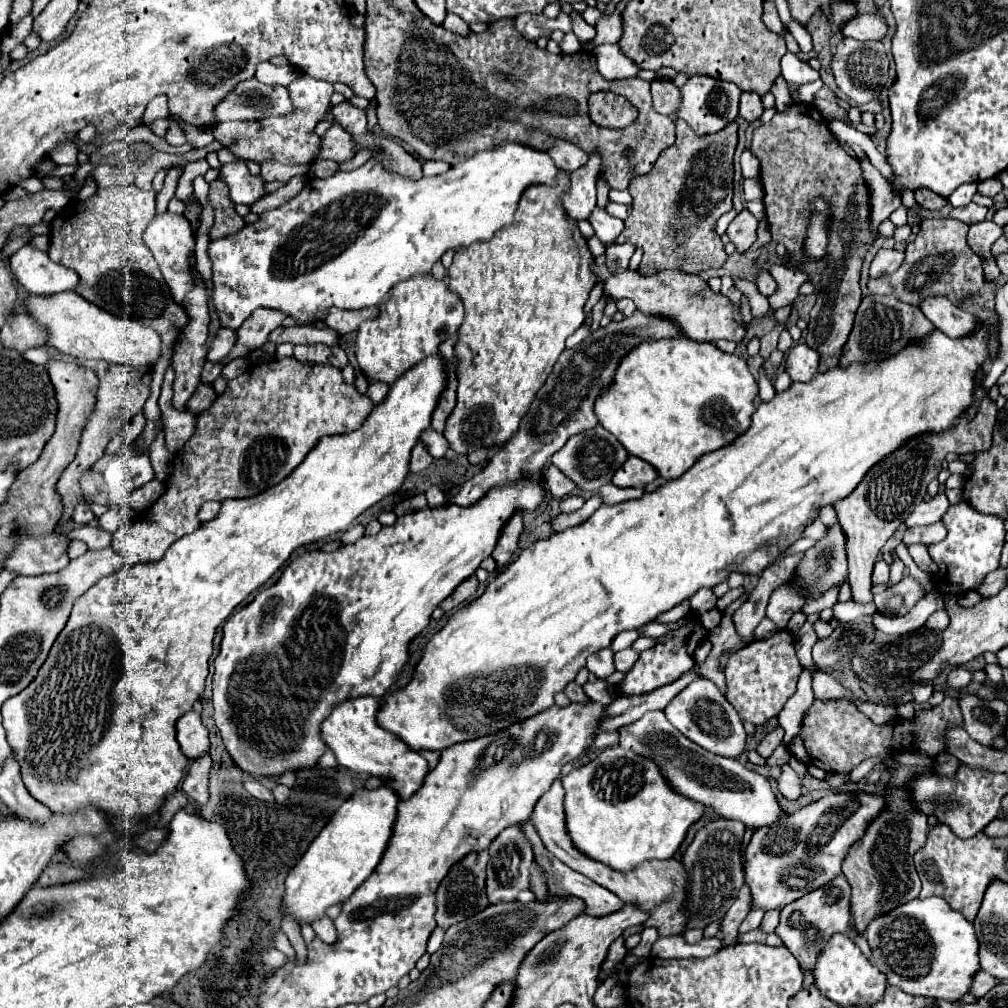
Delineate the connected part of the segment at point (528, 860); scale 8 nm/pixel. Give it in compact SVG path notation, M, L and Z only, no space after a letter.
M517 825L513 827L507 827L505 831L501 831L493 843L489 845L489 877L487 877L487 883L485 883L485 893L487 893L487 899L491 903L505 903L505 901L515 901L517 893L521 889L527 889L531 883L531 865L533 865L533 853L531 853L531 843L523 837L523 833L519 831Z

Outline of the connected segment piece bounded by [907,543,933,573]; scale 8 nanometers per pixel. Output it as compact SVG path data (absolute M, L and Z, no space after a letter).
M913 543L913 545L907 545L907 551L909 551L909 555L913 557L913 561L915 561L921 569L933 573L933 561L931 561L931 557L929 557L925 545L921 545L921 543Z

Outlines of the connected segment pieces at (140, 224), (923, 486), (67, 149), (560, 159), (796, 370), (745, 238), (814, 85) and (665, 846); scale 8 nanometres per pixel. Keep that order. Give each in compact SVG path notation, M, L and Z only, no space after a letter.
M137 185L99 189L87 201L79 201L79 203L71 201L61 213L55 215L55 219L49 225L51 227L49 257L55 263L79 273L81 277L81 285L77 287L79 295L111 315L123 319L135 319L141 325L153 327L163 341L165 353L161 355L161 361L157 361L157 369L153 369L151 395L143 407L147 415L147 425L141 437L137 439L145 451L149 451L149 445L159 425L161 411L157 407L157 399L161 393L163 373L171 357L171 341L175 339L177 329L189 323L187 311L181 305L173 303L169 287L161 277L159 265L155 257L149 253L147 245L143 243L145 227L155 217L155 195L157 195L155 191L143 191Z
M985 371L977 373L975 389L973 389L973 407L977 409L975 417L961 415L955 423L941 431L941 433L921 433L909 441L905 441L899 449L887 455L883 461L873 465L863 481L855 487L851 495L837 501L833 507L837 511L839 523L849 535L847 545L847 559L849 559L849 585L851 585L851 599L859 603L873 601L873 565L881 557L881 547L893 535L893 531L913 513L913 509L923 501L927 495L927 485L937 479L941 471L941 461L945 461L947 453L975 453L985 451L991 447L991 431L997 419L997 403L989 397L983 387Z
M61 141L57 147L51 151L51 161L63 165L63 163L77 163L77 147L71 141Z
M549 137L549 139L551 139L553 145L551 145L551 149L547 153L549 153L549 157L553 157L553 161L555 161L555 165L559 169L575 171L575 169L579 169L581 165L587 163L585 151L581 151L571 141L563 141L563 139L557 139L557 137Z
M799 343L789 349L787 361L785 361L785 371L791 375L793 381L803 381L803 383L811 381L813 375L817 373L819 359L821 359L821 355L815 349L811 349L805 343Z
M743 209L729 223L727 235L729 235L731 243L735 245L737 253L745 253L755 243L755 239L757 239L757 225L759 225L759 221L747 209Z
M821 79L817 81L808 83L807 85L795 85L793 83L789 83L789 92L793 94L794 92L799 93L799 101L803 103L811 103L815 93L821 89L823 86L823 82Z
M607 747L591 763L573 769L567 777L563 777L563 787L567 791L567 833L575 849L619 873L629 873L645 861L671 859L685 839L689 825L703 815L701 805L697 805L695 801L687 801L687 797L673 793L669 785L665 785L665 779L661 777L661 771L655 767L653 761L633 755L621 747Z

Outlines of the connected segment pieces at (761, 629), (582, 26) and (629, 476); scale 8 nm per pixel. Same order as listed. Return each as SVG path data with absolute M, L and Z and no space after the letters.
M767 617L757 625L757 629L755 629L755 639L767 639L767 637L771 637L773 633L777 631L777 625L773 625L773 621L769 621Z
M571 11L569 17L571 17L571 23L573 23L573 33L579 37L579 41L589 41L595 35L595 27L587 25L579 11Z
M629 457L625 465L615 473L613 485L617 487L645 487L659 477L657 469L639 457Z

